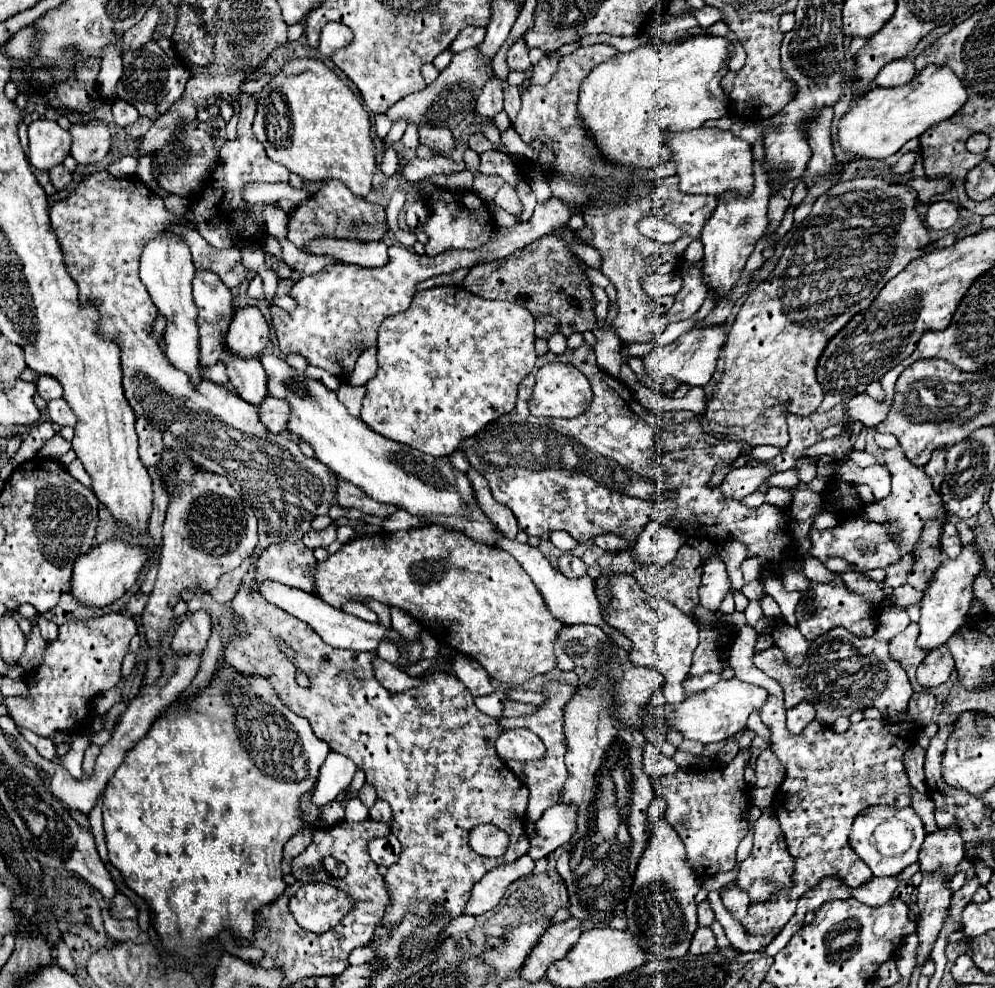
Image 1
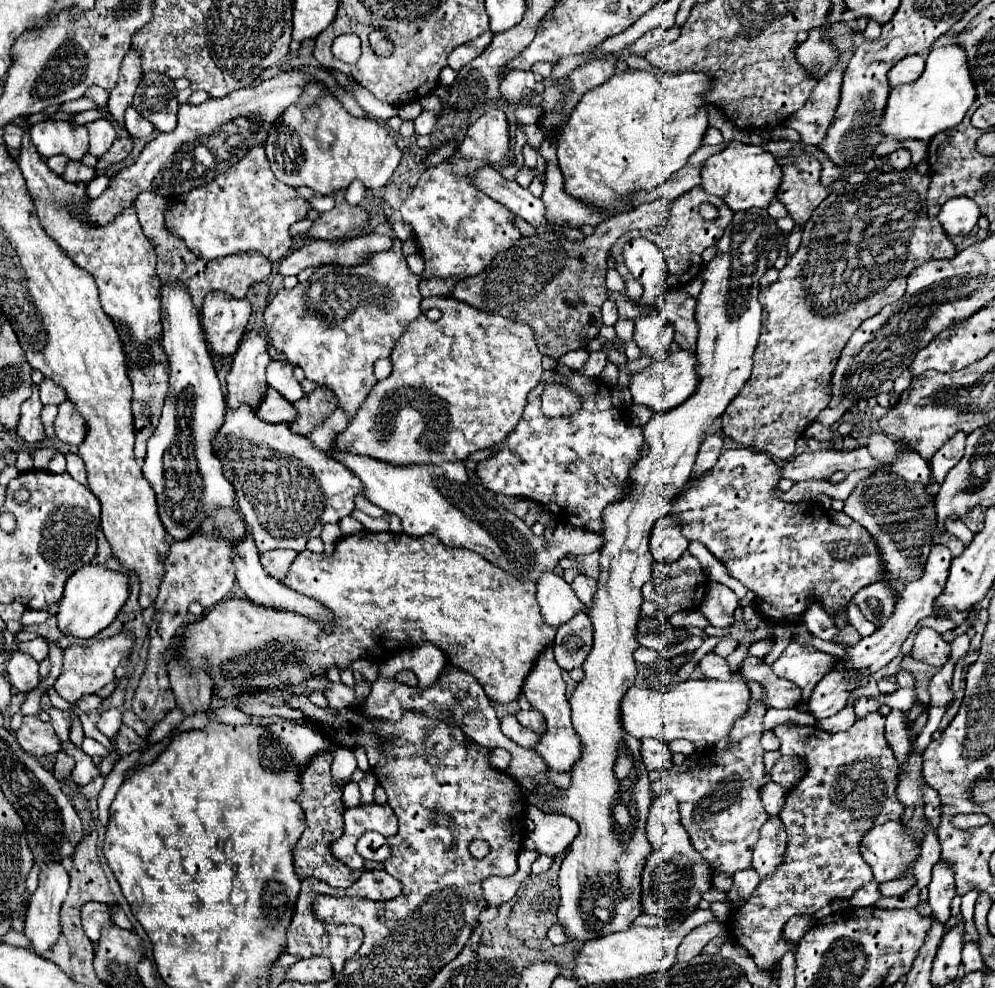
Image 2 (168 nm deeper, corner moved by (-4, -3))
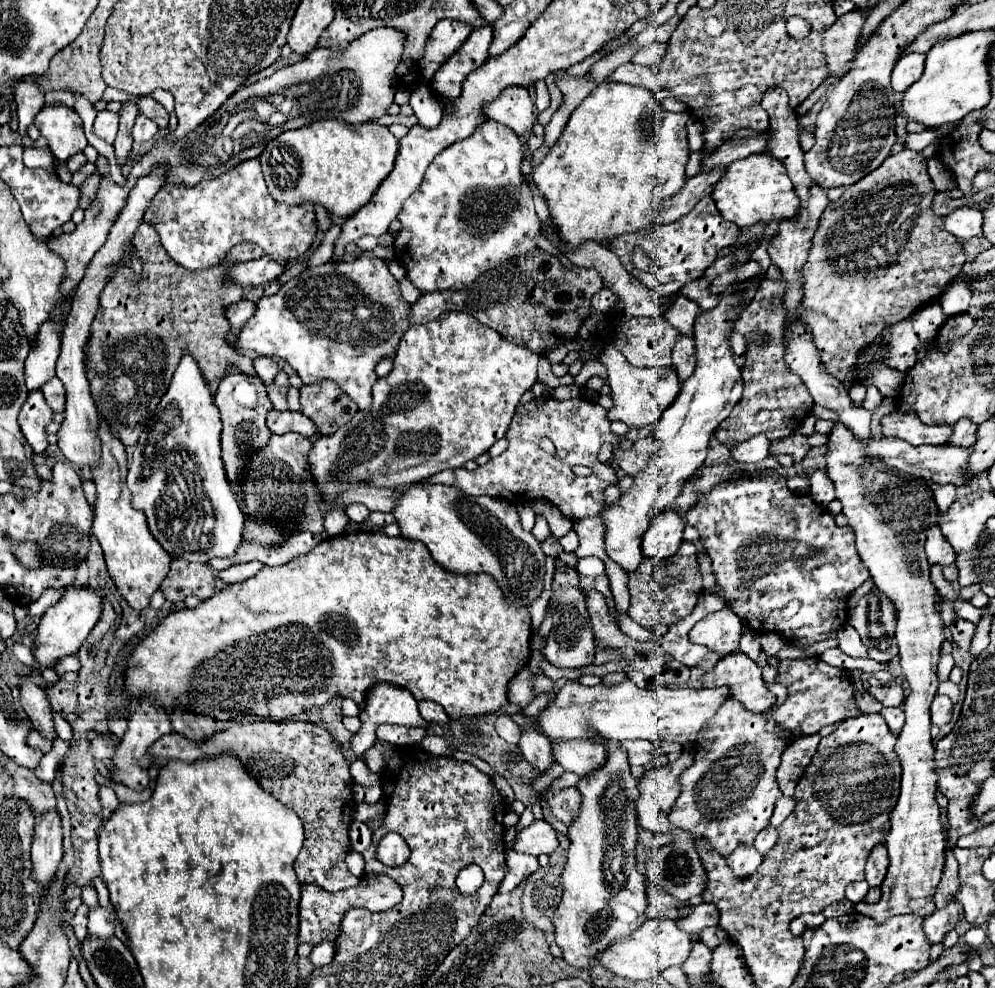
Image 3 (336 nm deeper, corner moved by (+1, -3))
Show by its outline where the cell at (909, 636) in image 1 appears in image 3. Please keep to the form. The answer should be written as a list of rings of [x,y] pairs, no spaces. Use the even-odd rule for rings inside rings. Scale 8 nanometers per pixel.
[[[942,654],[940,662],[938,662],[938,678],[940,678],[942,682],[948,680],[952,666],[954,666],[954,658],[952,658],[952,654]]]

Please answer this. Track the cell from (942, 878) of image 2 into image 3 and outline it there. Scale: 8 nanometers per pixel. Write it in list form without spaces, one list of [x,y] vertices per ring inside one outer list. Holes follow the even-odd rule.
[[[950,900],[944,910],[936,910],[932,916],[924,918],[924,934],[930,942],[930,946],[942,944],[944,936],[950,930],[954,930],[956,922],[958,922],[958,908],[956,908],[954,900]]]

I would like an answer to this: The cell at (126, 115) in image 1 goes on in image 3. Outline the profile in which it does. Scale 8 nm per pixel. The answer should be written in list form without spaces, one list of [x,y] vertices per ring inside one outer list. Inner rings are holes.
[[[140,114],[140,116],[136,118],[134,128],[132,128],[132,138],[134,138],[136,142],[148,142],[148,140],[152,140],[156,134],[158,134],[156,122],[152,122],[150,118],[146,118],[146,116]]]

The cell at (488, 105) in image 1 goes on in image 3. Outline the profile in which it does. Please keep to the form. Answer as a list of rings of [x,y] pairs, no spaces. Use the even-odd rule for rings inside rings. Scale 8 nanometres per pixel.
[[[486,120],[470,138],[454,142],[430,162],[422,184],[404,202],[398,214],[402,230],[394,240],[396,250],[400,250],[394,252],[396,260],[404,264],[406,278],[422,294],[436,290],[466,290],[486,270],[536,250],[534,238],[542,232],[542,222],[534,212],[534,194],[520,172],[522,158],[522,140],[508,126]]]

